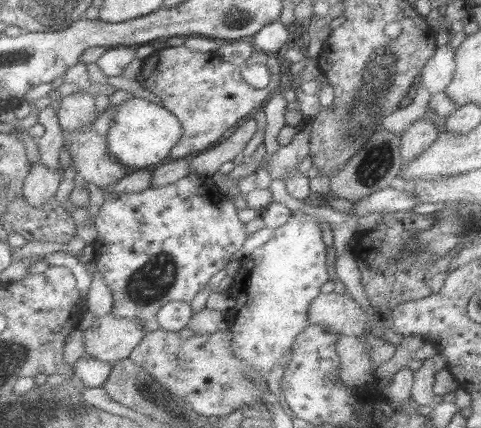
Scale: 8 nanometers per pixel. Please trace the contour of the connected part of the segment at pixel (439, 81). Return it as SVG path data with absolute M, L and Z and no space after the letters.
M440 47L435 56L429 60L426 68L423 69L421 83L428 89L431 98L438 92L446 92L447 87L455 76L457 63L455 61L457 52L451 52L450 47Z

